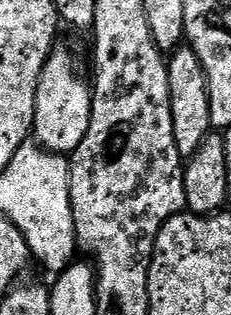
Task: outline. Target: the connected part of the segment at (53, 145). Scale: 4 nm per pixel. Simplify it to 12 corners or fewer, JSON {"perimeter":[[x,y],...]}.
{"perimeter":[[54,47],[39,74],[32,135],[71,154],[91,126],[93,94]]}

